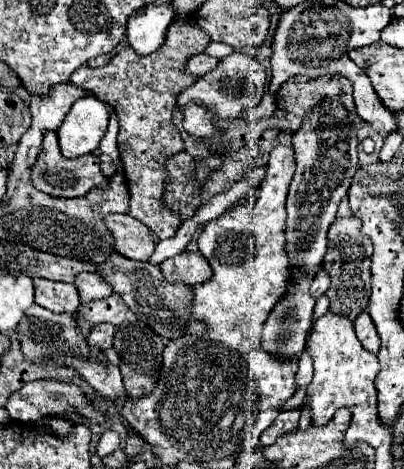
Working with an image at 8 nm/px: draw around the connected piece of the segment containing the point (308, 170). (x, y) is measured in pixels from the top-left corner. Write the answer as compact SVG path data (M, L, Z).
M325 100L325 104L321 104L321 108L315 108L313 116L309 116L309 120L305 120L305 124L293 134L293 148L295 148L295 176L291 180L289 186L289 194L287 194L287 228L285 228L285 252L287 258L291 262L291 280L289 280L289 292L285 292L285 296L281 296L281 300L275 304L275 308L269 312L265 324L263 324L263 338L261 338L261 348L265 352L269 352L271 356L277 358L299 358L305 350L305 340L307 334L311 330L313 324L313 306L315 306L315 298L311 296L309 288L311 282L315 278L315 274L321 270L321 262L323 256L327 252L327 230L335 220L337 214L337 206L343 200L343 196L347 194L347 186L351 184L359 164L357 164L357 138L355 138L355 116L349 116L345 112L345 108L341 108L341 104L337 104L337 100Z

